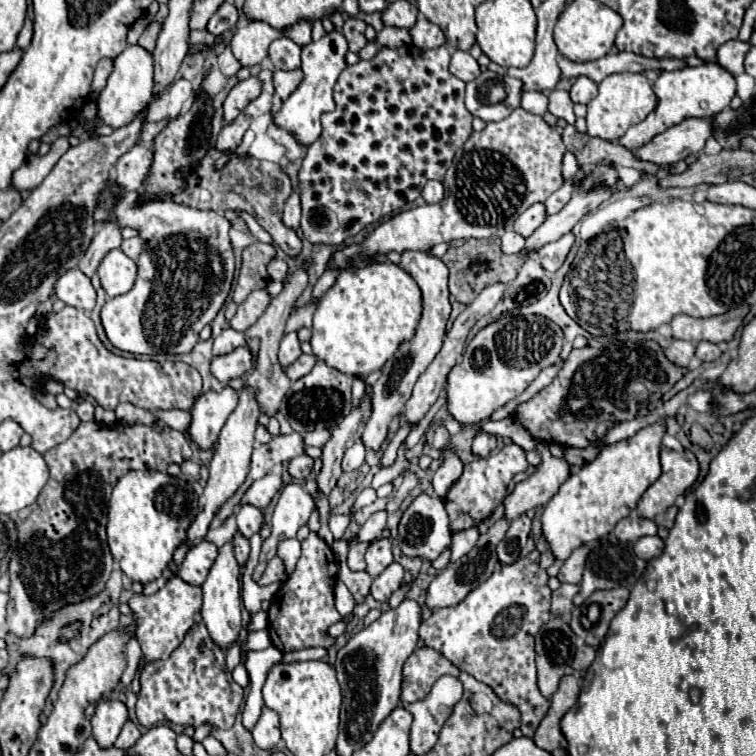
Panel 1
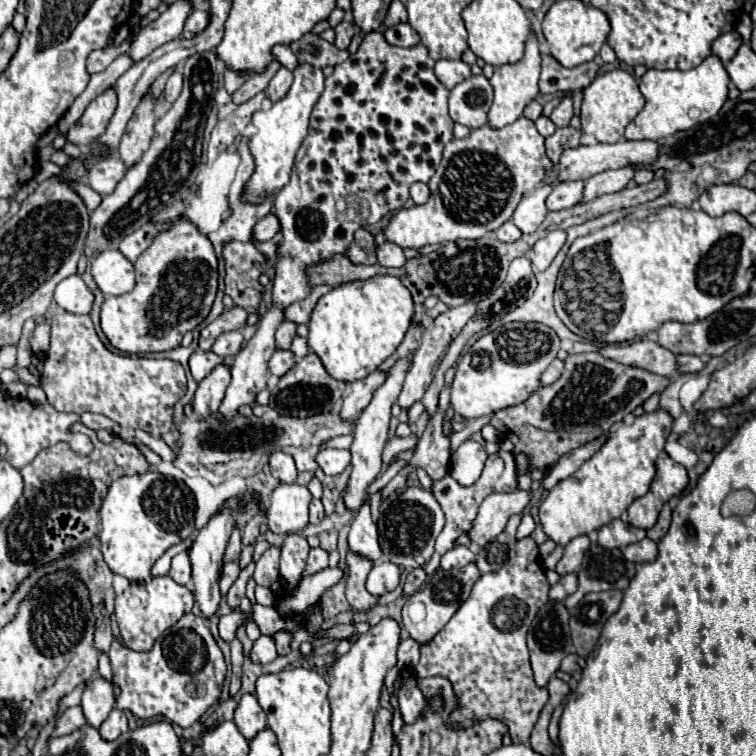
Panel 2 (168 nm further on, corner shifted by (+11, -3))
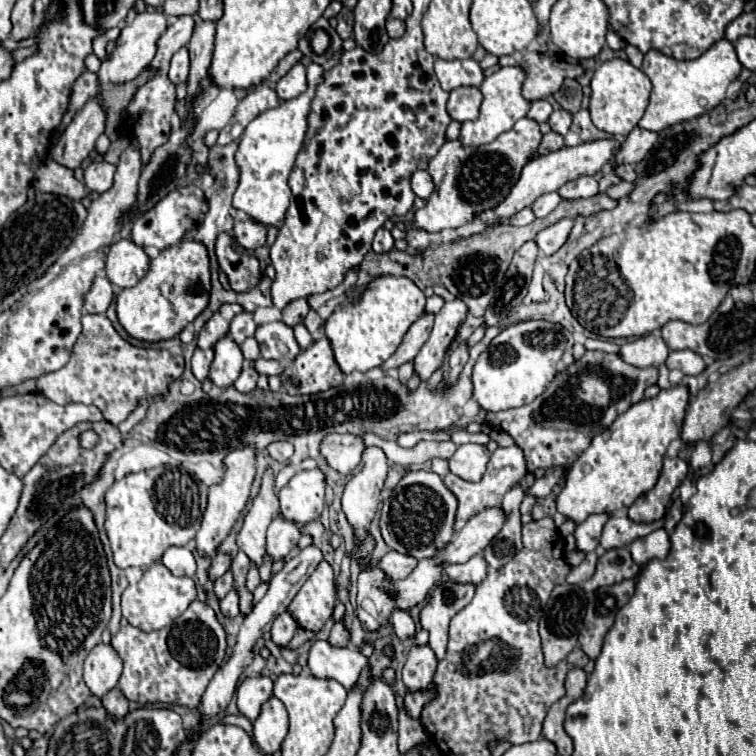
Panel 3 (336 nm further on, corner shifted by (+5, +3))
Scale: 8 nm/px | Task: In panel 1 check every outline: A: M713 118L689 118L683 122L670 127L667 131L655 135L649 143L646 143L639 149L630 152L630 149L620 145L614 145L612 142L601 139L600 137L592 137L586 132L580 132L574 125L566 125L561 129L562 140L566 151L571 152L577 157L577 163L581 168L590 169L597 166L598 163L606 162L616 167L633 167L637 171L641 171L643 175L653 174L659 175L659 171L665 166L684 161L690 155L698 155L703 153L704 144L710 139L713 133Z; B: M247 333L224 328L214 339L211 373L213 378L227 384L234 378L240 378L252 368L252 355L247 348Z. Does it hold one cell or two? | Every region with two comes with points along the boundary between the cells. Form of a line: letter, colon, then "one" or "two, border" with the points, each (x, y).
A: two, border (632, 152), (636, 158), (662, 167)
B: two, border (245, 346), (238, 346), (225, 354), (214, 356)

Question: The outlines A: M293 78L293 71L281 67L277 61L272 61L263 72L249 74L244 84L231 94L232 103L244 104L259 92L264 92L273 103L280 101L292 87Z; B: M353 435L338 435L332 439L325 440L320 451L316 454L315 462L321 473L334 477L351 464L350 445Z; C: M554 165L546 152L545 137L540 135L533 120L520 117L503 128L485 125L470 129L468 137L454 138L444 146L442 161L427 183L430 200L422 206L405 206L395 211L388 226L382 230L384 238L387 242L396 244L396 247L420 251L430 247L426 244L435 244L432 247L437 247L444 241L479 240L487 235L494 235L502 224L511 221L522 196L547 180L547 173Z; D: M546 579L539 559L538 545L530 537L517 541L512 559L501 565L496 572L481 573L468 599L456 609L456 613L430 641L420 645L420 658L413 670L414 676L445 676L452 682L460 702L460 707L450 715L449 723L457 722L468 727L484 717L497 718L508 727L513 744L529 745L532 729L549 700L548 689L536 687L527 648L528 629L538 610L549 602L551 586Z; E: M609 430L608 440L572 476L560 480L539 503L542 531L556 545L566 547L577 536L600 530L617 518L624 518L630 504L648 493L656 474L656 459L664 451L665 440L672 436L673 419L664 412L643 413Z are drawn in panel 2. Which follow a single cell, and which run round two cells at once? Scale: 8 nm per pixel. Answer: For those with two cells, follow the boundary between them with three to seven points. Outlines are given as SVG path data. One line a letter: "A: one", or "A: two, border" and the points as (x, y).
A: two, border (281, 67), (269, 79), (264, 91)
B: two, border (321, 447), (335, 447), (348, 449)
C: one
D: one
E: one

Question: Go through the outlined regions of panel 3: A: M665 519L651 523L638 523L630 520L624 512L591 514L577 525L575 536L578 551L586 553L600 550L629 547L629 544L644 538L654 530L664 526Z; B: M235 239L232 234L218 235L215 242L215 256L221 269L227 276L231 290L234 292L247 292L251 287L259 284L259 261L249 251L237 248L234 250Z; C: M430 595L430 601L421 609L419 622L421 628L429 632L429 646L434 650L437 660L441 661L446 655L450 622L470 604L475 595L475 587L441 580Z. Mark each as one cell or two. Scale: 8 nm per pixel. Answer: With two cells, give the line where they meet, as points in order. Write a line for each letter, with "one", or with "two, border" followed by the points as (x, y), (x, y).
A: two, border (610, 514), (600, 532), (599, 547)
B: one
C: one

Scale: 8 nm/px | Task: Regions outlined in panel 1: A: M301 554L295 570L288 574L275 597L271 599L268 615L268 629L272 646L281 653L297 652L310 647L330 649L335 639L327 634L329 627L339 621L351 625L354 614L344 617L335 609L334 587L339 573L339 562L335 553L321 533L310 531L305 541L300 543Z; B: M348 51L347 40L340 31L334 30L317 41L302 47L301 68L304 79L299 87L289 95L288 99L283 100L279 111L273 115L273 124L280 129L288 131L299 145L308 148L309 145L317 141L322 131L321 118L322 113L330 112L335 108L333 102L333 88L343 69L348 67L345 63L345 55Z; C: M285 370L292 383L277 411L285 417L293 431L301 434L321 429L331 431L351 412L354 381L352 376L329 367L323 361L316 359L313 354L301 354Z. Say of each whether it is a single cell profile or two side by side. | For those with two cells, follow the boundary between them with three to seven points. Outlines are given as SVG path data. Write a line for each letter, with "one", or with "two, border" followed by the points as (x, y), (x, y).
A: one
B: one
C: two, border (318, 360), (304, 375), (292, 382)

